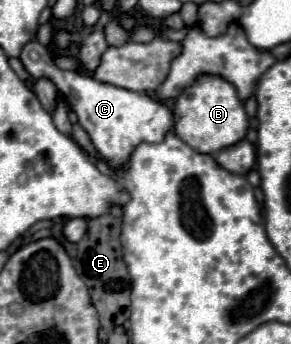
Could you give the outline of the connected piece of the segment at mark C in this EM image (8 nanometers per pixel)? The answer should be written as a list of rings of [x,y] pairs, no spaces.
[[[30,41],[22,47],[20,61],[24,69],[30,73],[30,77],[52,79],[52,83],[58,87],[64,99],[68,99],[70,109],[74,109],[74,113],[78,115],[78,123],[86,129],[94,147],[98,149],[102,157],[108,159],[112,169],[118,169],[124,161],[128,161],[128,155],[132,155],[138,143],[142,141],[158,143],[160,139],[164,139],[166,131],[172,129],[172,123],[174,123],[172,111],[160,101],[144,93],[134,93],[116,85],[96,81],[92,77],[78,75],[74,71],[62,71],[60,67],[56,67],[50,55],[50,49],[46,49],[38,41]]]

